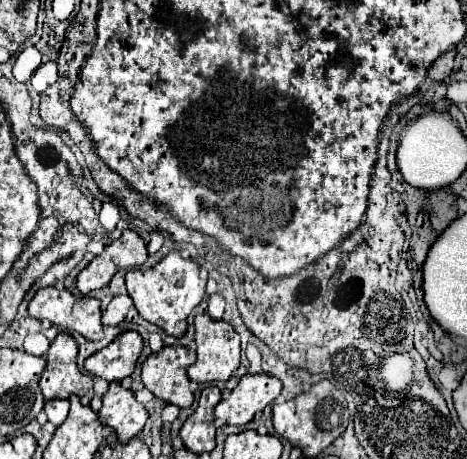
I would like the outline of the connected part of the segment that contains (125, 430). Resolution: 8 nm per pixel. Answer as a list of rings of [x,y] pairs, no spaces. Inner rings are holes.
[[[112,381],[106,395],[102,397],[98,419],[102,425],[108,425],[116,431],[120,443],[128,443],[142,431],[148,411],[134,399],[130,389],[124,389],[118,381]]]

